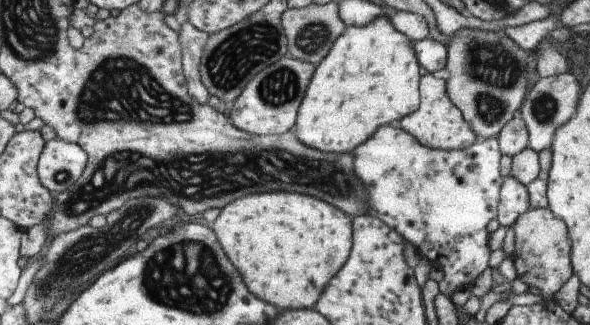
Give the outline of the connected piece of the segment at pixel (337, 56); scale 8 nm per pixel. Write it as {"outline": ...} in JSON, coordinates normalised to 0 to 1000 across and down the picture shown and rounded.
{"outline":[[[639,55],[624,80],[586,83],[583,98],[569,120],[569,129],[564,129],[558,163],[544,185],[544,194],[539,203],[532,203],[532,209],[534,218],[525,243],[525,258],[520,265],[517,292],[507,320],[497,391],[498,418],[503,425],[503,434],[510,437],[510,446],[520,449],[522,455],[563,474],[597,471],[605,449],[620,437],[622,425],[627,425],[632,415],[632,406],[639,403],[639,394],[644,394],[647,385],[671,385],[680,363],[685,363],[688,354],[698,351],[703,338],[708,338],[708,323],[712,320],[712,298],[708,289],[708,255],[712,237],[710,203],[702,172],[702,154],[697,129],[693,129],[683,105],[671,98],[664,86],[659,55]]]}

